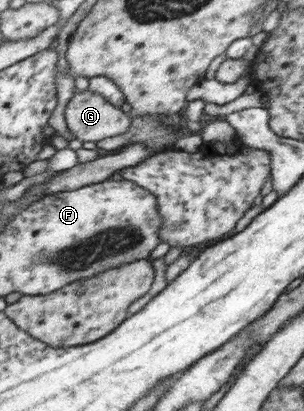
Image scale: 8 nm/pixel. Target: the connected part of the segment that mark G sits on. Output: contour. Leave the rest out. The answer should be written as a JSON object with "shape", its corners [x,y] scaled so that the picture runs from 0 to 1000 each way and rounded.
{"shape":[[[286,217],[220,255],[227,319],[263,343],[336,343],[424,324],[438,287],[339,231]]]}

